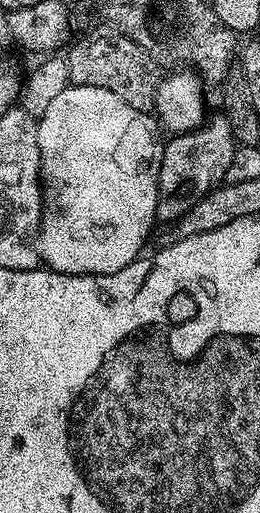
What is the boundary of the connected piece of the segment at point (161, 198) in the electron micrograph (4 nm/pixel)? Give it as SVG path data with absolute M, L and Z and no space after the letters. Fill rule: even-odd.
M223 114L210 115L193 132L182 132L164 141L161 150L161 169L157 175L157 203L169 212L180 214L189 209L194 200L200 200L220 185L235 151L233 127Z

